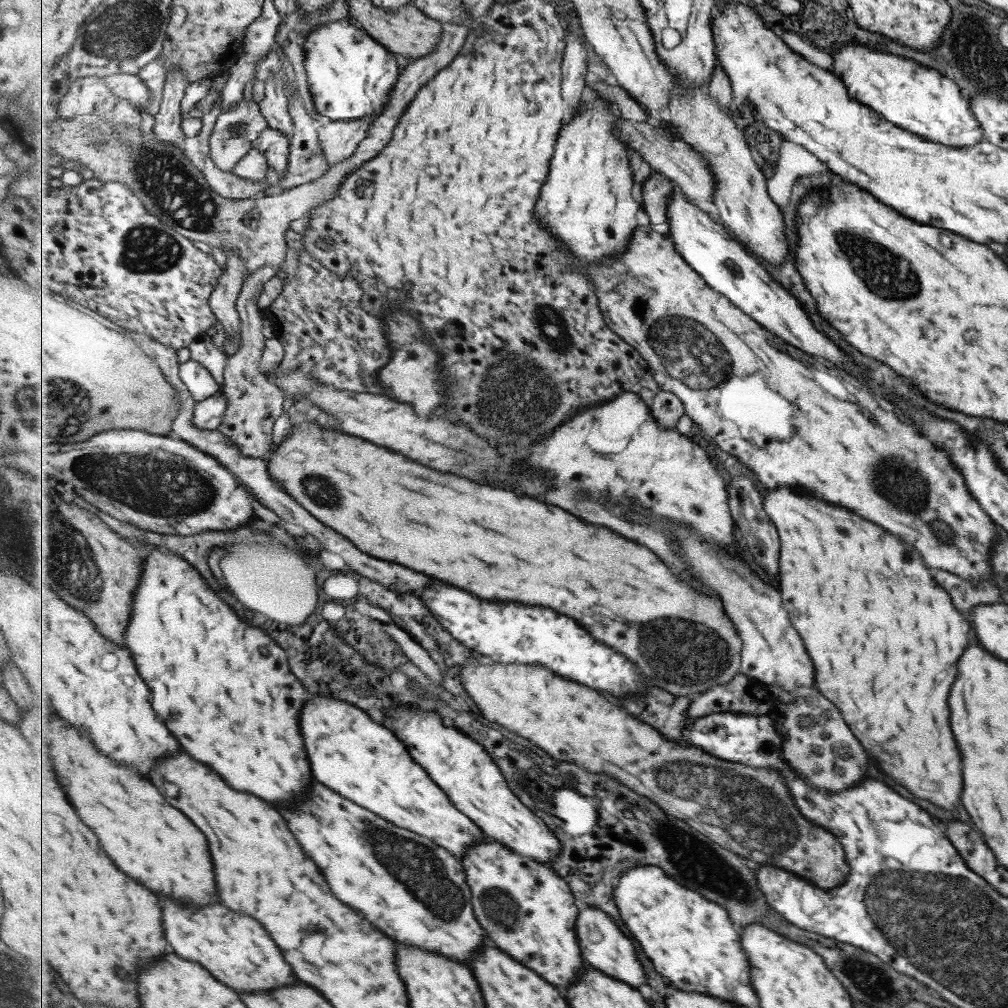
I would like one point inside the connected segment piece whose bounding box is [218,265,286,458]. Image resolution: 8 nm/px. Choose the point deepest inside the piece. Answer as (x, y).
(256, 405)

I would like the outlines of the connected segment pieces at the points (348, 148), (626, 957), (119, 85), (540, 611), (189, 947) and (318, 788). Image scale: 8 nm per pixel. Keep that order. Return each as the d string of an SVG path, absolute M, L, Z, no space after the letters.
M365 115L361 119L330 120L318 124L322 151L328 164L335 166L358 151L360 144L369 137L371 126L379 115Z
M591 905L581 906L578 916L578 938L583 956L590 965L635 988L650 982L647 980L646 970L643 970L642 960L639 960L638 954L635 954L635 946L633 946L631 938L601 908Z
M117 73L105 78L109 88L117 96L128 100L135 108L145 110L149 106L153 92L138 74Z
M435 579L431 586L433 589L421 589L415 594L429 606L433 617L458 642L480 655L489 656L495 663L543 665L566 680L587 684L589 688L599 688L600 692L609 690L615 696L633 695L631 692L641 692L645 688L633 662L629 670L629 660L625 656L613 648L607 648L605 644L599 644L591 632L587 632L569 616L543 606L489 602L441 579Z
M163 896L163 900L163 924L167 924L167 940L171 940L173 950L187 960L195 960L205 968L211 968L215 978L223 980L231 988L269 990L297 982L297 976L285 962L283 952L255 918L233 912L223 902L199 910L183 906L169 896Z
M315 780L311 784L311 794L303 796L299 804L291 804L289 808L279 808L283 816L287 816L287 824L291 824L291 832L299 836L307 854L323 868L323 876L331 888L335 888L335 896L345 904L351 904L357 910L363 910L371 923L397 942L415 944L435 953L457 959L465 966L471 967L475 955L483 950L489 937L473 910L473 892L467 880L466 865L462 859L453 855L446 848L440 847L434 840L417 832L399 828L397 824L375 816L375 812L355 804L349 798L339 796L339 792Z

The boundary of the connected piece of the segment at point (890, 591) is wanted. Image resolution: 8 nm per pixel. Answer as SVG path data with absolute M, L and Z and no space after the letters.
M791 487L775 488L773 492L767 494L763 504L765 512L773 518L773 522L779 528L779 534L781 534L781 544L783 544L781 568L783 568L783 572L779 572L779 580L781 580L781 588L783 588L783 602L787 604L787 610L791 612L791 620L795 620L795 628L799 628L799 636L803 636L803 644L807 644L807 652L811 652L811 660L815 660L814 669L819 672L819 676L815 675L817 690L823 696L827 696L826 699L835 704L837 708L843 708L843 716L847 716L847 724L851 724L851 728L855 728L855 736L859 736L859 740L863 740L865 752L877 762L877 766L889 778L893 778L897 784L905 786L917 798L925 798L947 810L955 808L955 804L959 800L959 792L961 792L961 788L959 788L961 772L959 772L959 754L957 754L953 736L949 732L949 712L947 712L945 698L947 698L949 686L955 678L955 668L953 668L955 660L961 656L961 652L967 644L967 638L969 638L967 636L969 624L953 608L951 600L947 598L947 592L943 592L943 588L939 588L933 582L931 572L923 566L923 560L919 560L919 552L915 552L911 548L911 544L897 540L889 532L883 532L883 528L863 520L861 516L857 516L845 508L831 506L831 504L825 504L825 502L809 498L809 496L799 496L791 490Z

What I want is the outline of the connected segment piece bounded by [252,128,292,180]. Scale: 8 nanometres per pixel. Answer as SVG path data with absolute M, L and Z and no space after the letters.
M267 128L252 143L252 149L258 149L267 158L281 180L289 171L291 144L281 130Z

